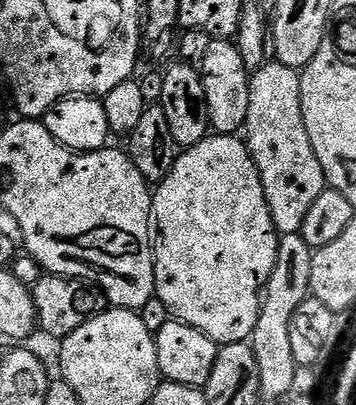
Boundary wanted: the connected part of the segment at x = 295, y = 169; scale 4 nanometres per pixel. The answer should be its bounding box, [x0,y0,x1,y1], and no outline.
[243,62,327,235]

